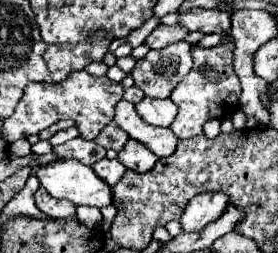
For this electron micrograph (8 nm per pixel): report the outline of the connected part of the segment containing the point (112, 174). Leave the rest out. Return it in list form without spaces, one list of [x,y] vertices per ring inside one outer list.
[[[102,158],[100,162],[96,162],[96,164],[92,166],[92,170],[94,170],[110,188],[114,188],[114,186],[122,180],[122,176],[124,176],[124,172],[126,172],[126,168],[124,168],[118,160],[110,160],[110,158]]]

